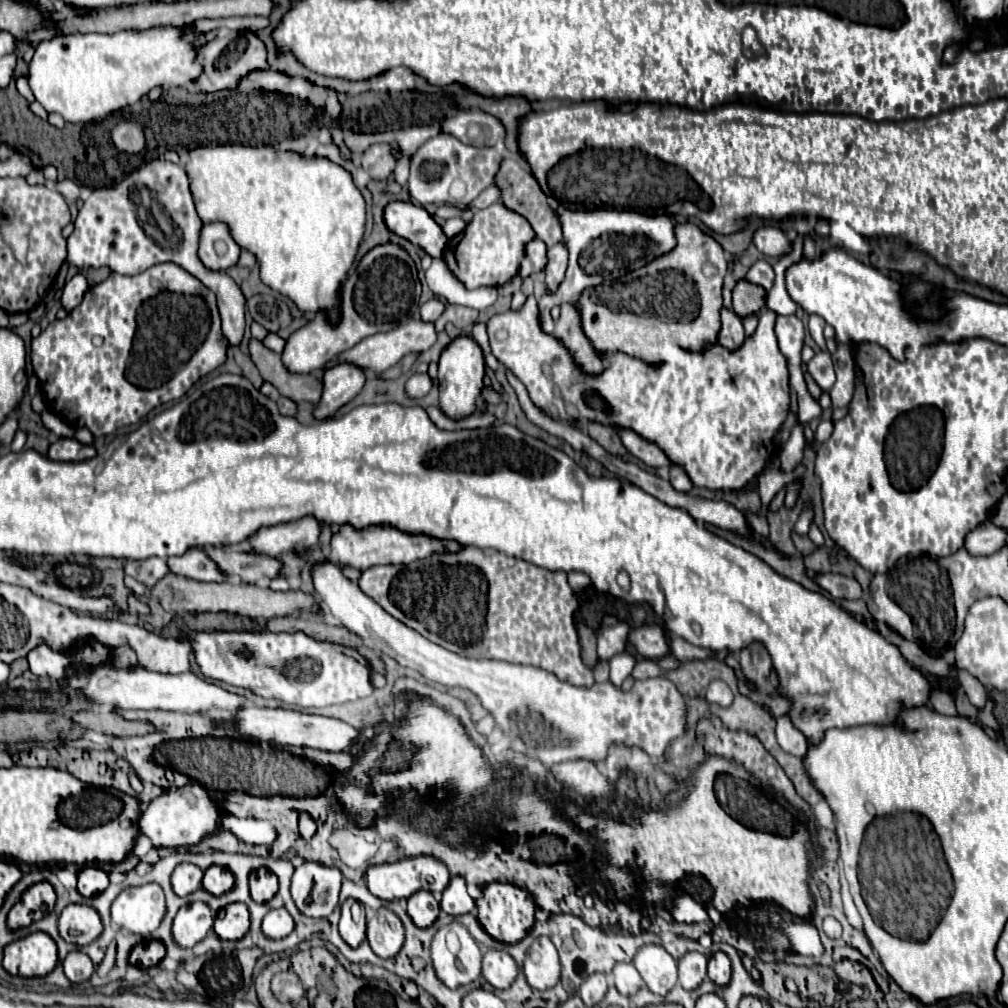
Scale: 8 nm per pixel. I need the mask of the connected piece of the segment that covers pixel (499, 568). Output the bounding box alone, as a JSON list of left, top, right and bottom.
[358,547,594,687]

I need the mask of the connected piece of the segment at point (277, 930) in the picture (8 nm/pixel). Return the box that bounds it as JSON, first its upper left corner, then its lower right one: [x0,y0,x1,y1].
[262,907,294,939]

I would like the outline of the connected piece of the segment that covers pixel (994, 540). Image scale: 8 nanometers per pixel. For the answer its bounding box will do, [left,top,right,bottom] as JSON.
[964,521,1006,555]

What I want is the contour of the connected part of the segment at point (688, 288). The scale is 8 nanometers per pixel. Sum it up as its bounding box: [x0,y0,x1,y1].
[574,223,726,365]

